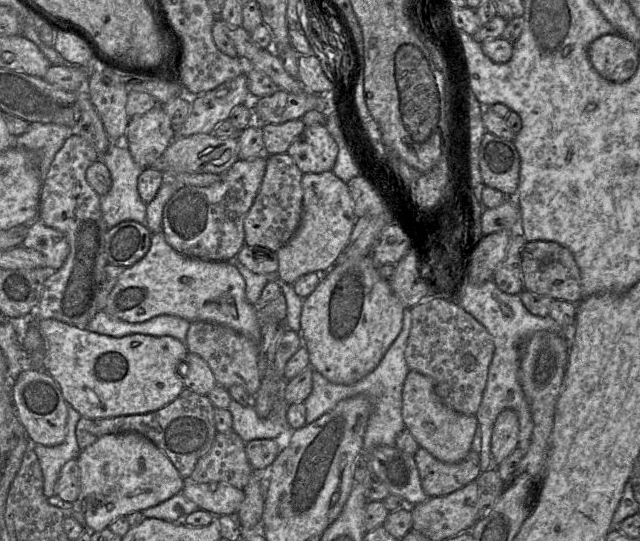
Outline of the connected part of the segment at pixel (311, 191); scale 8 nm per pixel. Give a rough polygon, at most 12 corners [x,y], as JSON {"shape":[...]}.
{"shape":[[303,174],[300,224],[277,251],[289,285],[331,269],[357,219],[347,183]]}

